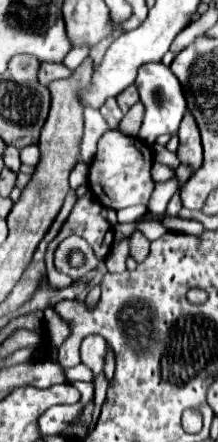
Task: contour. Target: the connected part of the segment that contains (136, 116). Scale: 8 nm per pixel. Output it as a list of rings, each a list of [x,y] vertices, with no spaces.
[[[136,103],[136,105],[124,115],[124,119],[120,121],[120,131],[122,131],[124,135],[136,135],[138,129],[140,129],[142,117],[144,117],[144,105],[142,105],[142,103]]]

